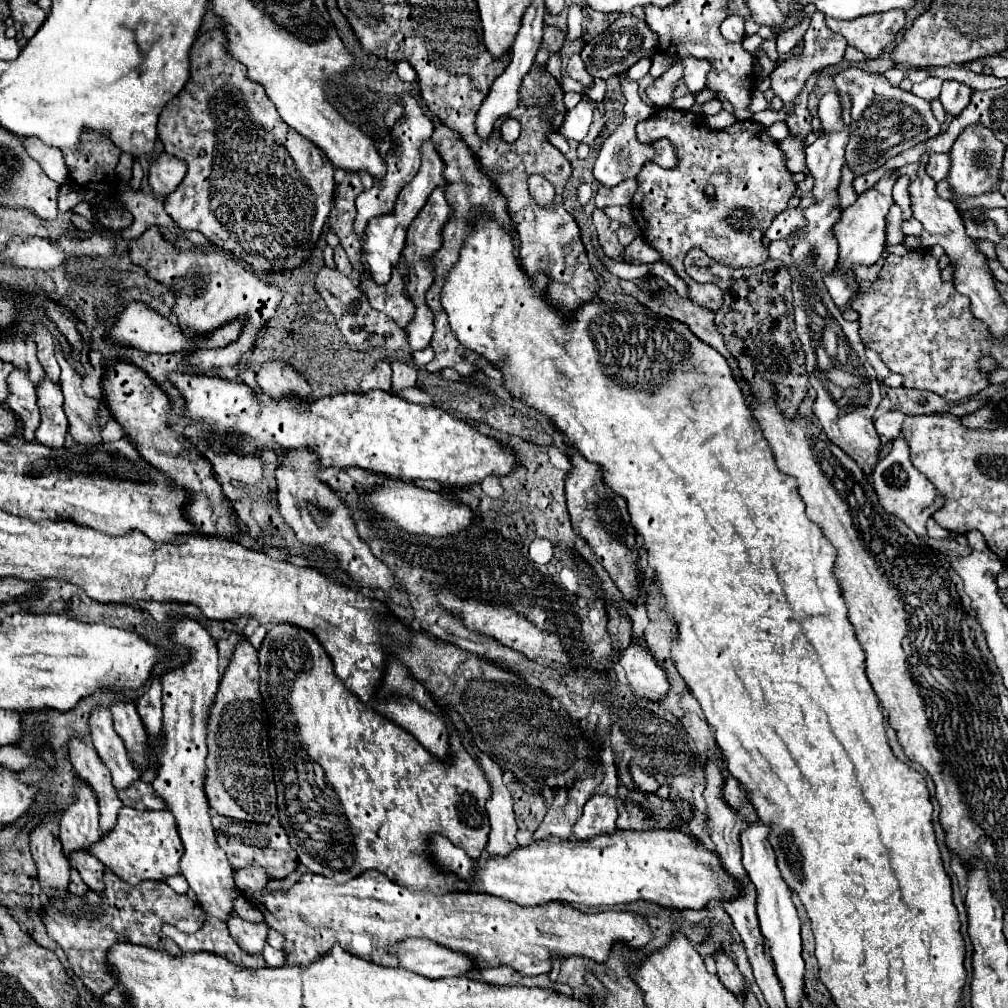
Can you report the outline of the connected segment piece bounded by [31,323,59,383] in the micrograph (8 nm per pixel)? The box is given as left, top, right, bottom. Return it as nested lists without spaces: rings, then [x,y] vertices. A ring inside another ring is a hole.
[[[33,323],[31,331],[33,331],[33,339],[37,343],[37,357],[45,369],[47,377],[55,379],[55,383],[59,383],[59,365],[55,359],[55,341],[53,341],[49,329],[43,323]]]

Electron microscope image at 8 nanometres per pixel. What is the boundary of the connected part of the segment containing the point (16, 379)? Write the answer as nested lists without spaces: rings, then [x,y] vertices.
[[[13,369],[7,377],[9,397],[5,405],[21,419],[23,437],[27,441],[35,439],[35,429],[39,427],[39,409],[35,403],[35,385],[29,379],[29,373],[23,369]]]

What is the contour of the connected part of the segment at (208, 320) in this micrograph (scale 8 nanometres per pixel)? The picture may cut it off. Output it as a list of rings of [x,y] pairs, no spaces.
[[[149,227],[141,237],[129,241],[129,257],[135,265],[143,267],[149,277],[159,283],[171,283],[175,291],[175,305],[173,313],[179,319],[179,325],[193,333],[205,335],[213,329],[229,323],[241,315],[249,315],[249,327],[245,335],[227,349],[211,349],[211,351],[195,351],[187,357],[193,367],[203,369],[203,373],[211,375],[217,367],[233,367],[247,361],[253,351],[253,339],[257,337],[259,329],[275,315],[277,305],[283,299],[283,293],[277,285],[269,283],[263,275],[255,273],[253,269],[245,267],[239,259],[229,253],[217,251],[183,251],[177,249],[173,243],[165,241],[157,227]]]

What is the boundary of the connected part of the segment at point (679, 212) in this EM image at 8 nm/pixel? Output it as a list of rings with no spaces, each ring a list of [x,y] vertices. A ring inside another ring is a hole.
[[[659,109],[643,123],[637,123],[637,139],[641,143],[651,143],[651,139],[669,139],[677,149],[677,167],[663,169],[657,163],[645,163],[639,171],[639,189],[635,199],[631,201],[631,209],[635,215],[635,223],[639,225],[641,233],[649,241],[653,249],[661,253],[661,259],[669,263],[677,275],[689,285],[689,275],[683,273],[683,257],[693,247],[699,247],[715,261],[751,261],[751,267],[761,265],[767,261],[767,249],[761,245],[763,233],[771,225],[771,221],[787,207],[787,201],[797,191],[793,183],[793,173],[787,171],[783,153],[779,151],[775,139],[767,133],[767,129],[755,121],[737,121],[725,129],[709,129],[707,119],[703,115],[691,111],[677,111],[677,109]],[[711,183],[715,187],[717,197],[705,199],[703,187]]]

